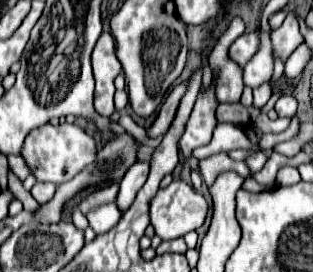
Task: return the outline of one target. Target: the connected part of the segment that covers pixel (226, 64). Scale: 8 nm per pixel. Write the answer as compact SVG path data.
M234 17L226 33L218 39L210 53L210 69L216 73L216 99L218 103L236 103L240 101L244 83L242 67L228 57L228 47L244 33L244 21Z

